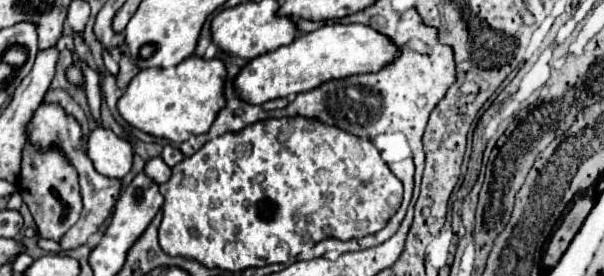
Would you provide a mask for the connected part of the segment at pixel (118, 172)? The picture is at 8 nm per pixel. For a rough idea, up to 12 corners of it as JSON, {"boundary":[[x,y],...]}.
{"boundary":[[112,130],[88,136],[88,156],[108,178],[132,168],[132,144]]}

